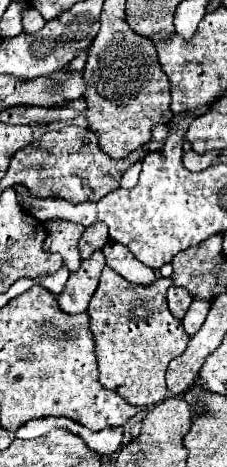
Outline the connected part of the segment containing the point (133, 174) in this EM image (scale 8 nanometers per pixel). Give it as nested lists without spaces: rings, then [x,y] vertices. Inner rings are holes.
[[[135,163],[135,165],[125,173],[125,177],[121,179],[121,187],[123,187],[123,189],[135,187],[135,185],[137,185],[137,179],[139,179],[139,173],[141,173],[141,163]]]

